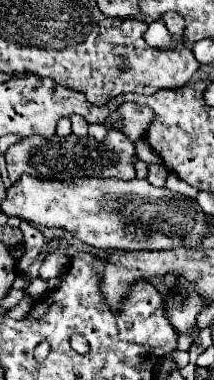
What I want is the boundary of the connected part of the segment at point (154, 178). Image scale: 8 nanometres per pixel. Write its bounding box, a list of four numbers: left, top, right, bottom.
[148,165,168,187]

